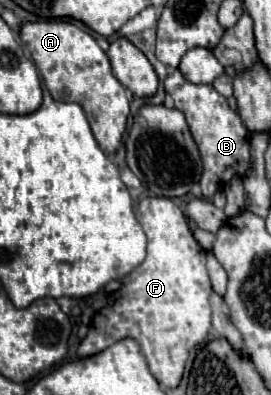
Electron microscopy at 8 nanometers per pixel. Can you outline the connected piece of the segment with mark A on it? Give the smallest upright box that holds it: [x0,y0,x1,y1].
[20,19,130,153]

